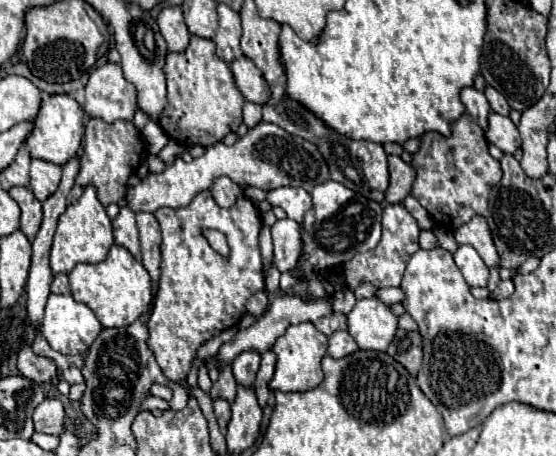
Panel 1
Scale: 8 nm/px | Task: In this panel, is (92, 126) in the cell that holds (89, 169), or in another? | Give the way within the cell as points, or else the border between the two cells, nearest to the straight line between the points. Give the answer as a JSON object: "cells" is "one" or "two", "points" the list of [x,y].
{"cells":"one","points":[[94,166],[93,151]]}

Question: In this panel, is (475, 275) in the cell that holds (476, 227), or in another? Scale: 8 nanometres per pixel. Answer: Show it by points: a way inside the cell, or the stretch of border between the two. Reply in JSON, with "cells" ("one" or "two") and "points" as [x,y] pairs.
{"cells":"two","points":[[459,246],[471,245],[472,247],[474,247],[474,249],[480,254],[480,257],[482,257],[484,263],[489,268]]}

